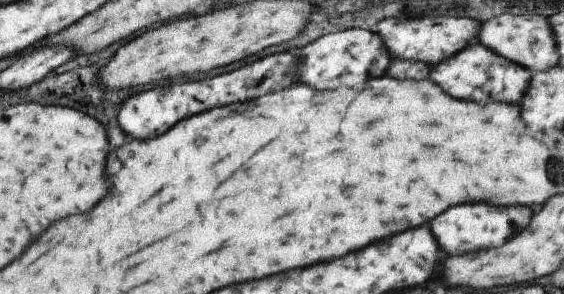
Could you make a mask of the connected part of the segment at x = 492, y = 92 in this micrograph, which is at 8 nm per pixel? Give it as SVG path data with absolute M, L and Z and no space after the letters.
M474 42L464 50L444 60L442 64L434 66L434 72L430 78L440 88L450 92L450 96L460 98L460 100L478 100L484 104L488 104L488 102L520 104L524 92L530 86L532 74L514 61L494 54L494 51L486 45Z

